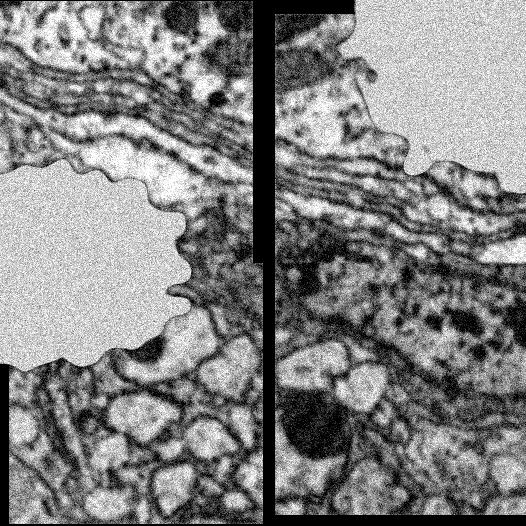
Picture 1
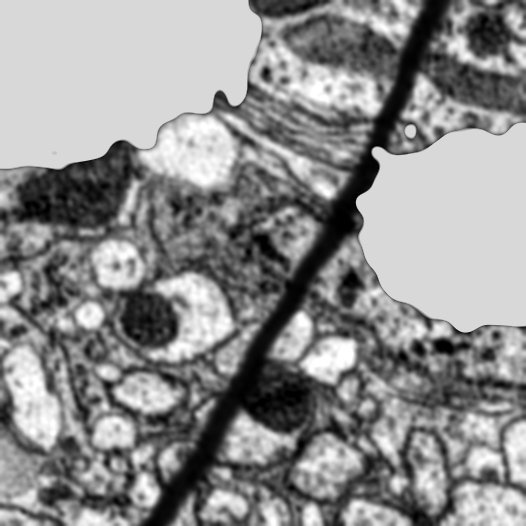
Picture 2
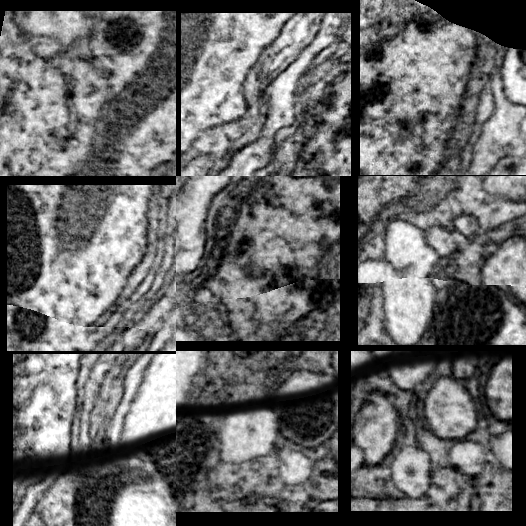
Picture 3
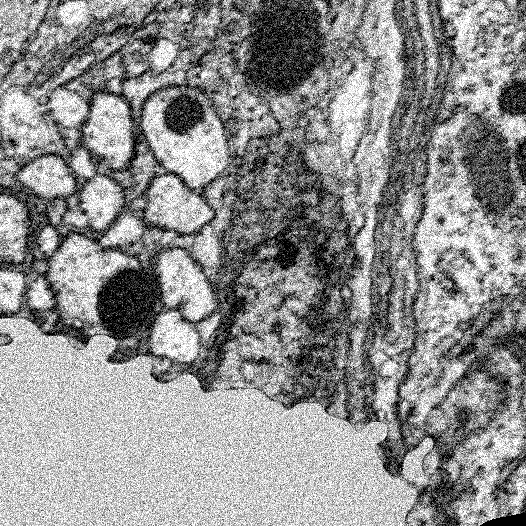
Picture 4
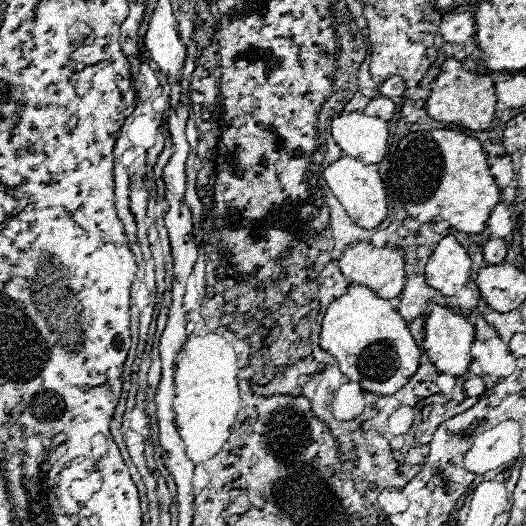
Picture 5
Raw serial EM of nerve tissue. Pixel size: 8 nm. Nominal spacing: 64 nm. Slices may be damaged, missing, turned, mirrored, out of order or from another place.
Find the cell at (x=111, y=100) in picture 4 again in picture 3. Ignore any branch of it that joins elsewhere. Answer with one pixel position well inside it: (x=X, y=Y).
(x=375, y=428)

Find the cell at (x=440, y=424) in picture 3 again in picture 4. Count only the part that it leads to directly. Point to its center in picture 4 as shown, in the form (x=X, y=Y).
(x=46, y=178)

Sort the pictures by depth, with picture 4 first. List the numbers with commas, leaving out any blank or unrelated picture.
4, 1, 5, 2, 3

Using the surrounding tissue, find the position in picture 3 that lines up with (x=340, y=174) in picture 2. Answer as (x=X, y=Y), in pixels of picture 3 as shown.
(x=177, y=242)

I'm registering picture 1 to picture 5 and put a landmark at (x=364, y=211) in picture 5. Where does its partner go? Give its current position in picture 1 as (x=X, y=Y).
(x=292, y=363)

